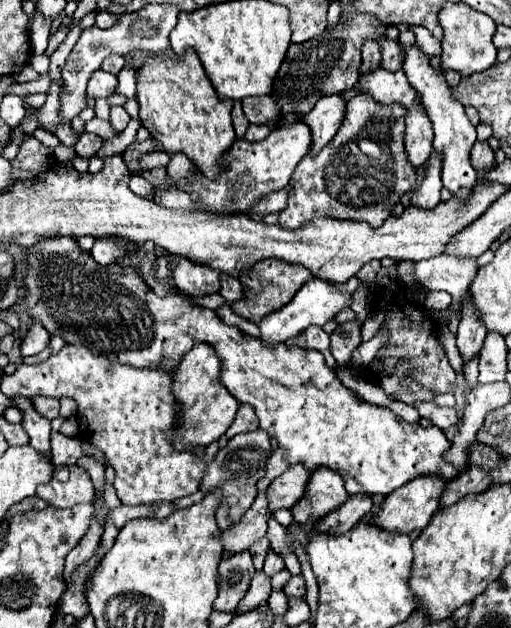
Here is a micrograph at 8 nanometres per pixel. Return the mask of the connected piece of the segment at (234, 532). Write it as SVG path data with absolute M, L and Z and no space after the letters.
M258 494L254 504L250 506L250 510L240 518L240 522L236 522L234 526L230 526L228 530L224 530L220 534L220 542L224 546L224 552L236 554L236 552L244 552L248 550L256 540L266 536L266 518L268 518L270 510L268 510L268 500L264 494Z

